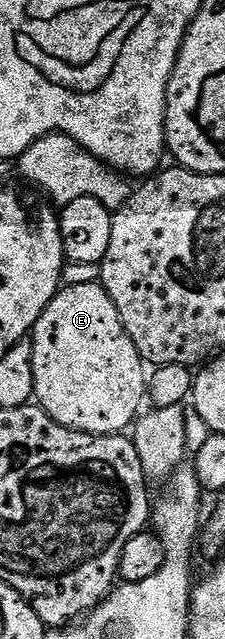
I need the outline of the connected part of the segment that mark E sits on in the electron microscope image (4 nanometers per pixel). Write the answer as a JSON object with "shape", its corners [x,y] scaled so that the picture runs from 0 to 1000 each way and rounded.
{"shape":[[[369,443],[364,446],[289,446],[231,468],[218,479],[191,487],[191,493],[164,501],[147,510],[138,523],[147,535],[147,567],[156,568],[156,628],[196,640],[200,648],[227,656],[244,656],[244,662],[262,662],[302,671],[342,671],[360,678],[418,678],[422,681],[538,681],[560,676],[609,659],[618,648],[631,645],[627,626],[653,621],[653,584],[644,590],[649,567],[627,563],[618,549],[600,543],[600,537],[582,531],[582,524],[564,524],[564,518],[547,512],[547,505],[529,499],[529,487],[511,480],[511,474],[493,474],[493,462],[476,462],[476,455],[440,443]]]}

